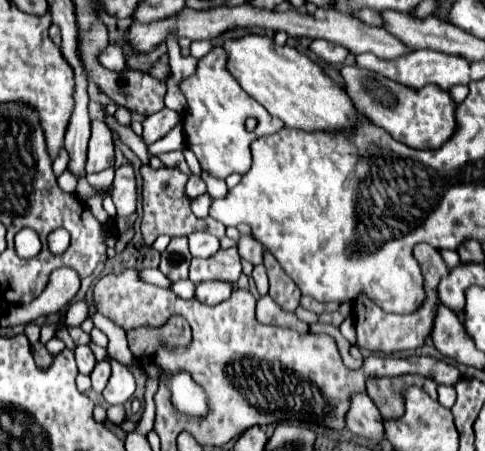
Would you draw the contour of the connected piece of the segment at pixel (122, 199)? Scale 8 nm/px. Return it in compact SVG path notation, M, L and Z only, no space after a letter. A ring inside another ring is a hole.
M130 164L116 168L116 178L110 188L110 196L118 208L118 216L130 216L136 210L136 178Z

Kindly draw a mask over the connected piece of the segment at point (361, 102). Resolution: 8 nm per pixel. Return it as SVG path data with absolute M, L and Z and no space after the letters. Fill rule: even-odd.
M350 64L342 66L340 72L346 82L346 92L356 108L360 108L374 124L396 136L398 142L418 150L434 150L448 142L456 132L456 102L440 86L424 86L420 90L414 90L400 86L398 82L392 82L376 72Z

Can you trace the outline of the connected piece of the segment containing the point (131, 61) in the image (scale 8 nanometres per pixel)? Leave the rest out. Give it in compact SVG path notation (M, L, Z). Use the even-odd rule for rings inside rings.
M164 43L147 54L135 54L129 50L127 53L128 60L126 64L126 70L142 70L142 72L148 72L148 74L150 74L150 68L152 68L152 64L154 64L154 62L156 62L156 60L158 60L158 58L164 54L167 54L167 46Z

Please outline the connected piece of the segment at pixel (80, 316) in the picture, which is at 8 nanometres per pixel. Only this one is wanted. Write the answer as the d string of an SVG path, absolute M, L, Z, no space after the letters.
M86 300L78 301L70 305L65 320L61 322L65 327L80 326L81 323L88 317L89 306Z

